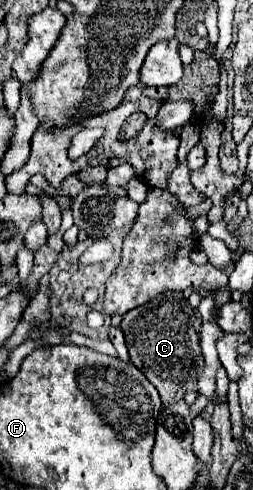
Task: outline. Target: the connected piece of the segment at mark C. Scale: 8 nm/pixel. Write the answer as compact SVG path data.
M167 295L167 299L155 299L155 303L125 313L121 329L131 363L157 387L163 405L181 401L187 391L197 393L197 379L203 373L205 361L199 347L199 333L195 333L189 323L187 299L183 295Z

